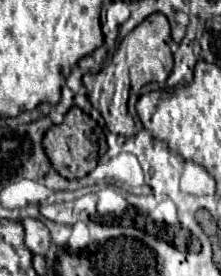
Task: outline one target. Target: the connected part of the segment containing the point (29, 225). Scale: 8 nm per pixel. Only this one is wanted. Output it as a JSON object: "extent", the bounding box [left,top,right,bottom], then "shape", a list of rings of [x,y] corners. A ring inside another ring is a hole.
{"extent":[20,218,52,256],"shape":[[[24,218],[24,220],[20,220],[20,224],[24,226],[24,232],[26,232],[26,236],[24,236],[26,248],[32,254],[44,256],[50,250],[50,244],[52,244],[48,228],[40,220],[34,220],[34,218]]]}

